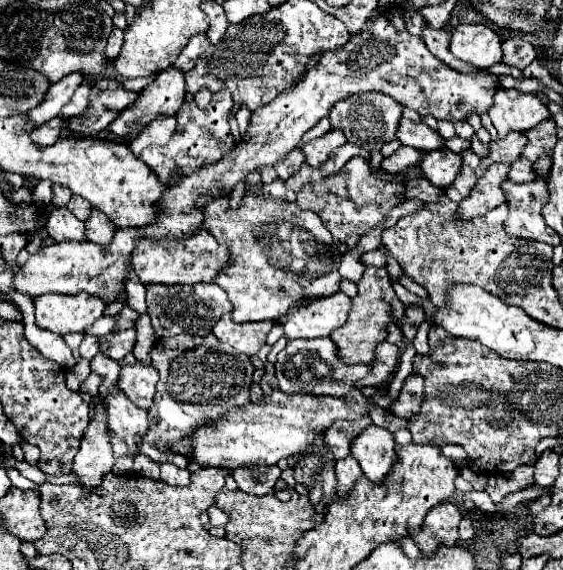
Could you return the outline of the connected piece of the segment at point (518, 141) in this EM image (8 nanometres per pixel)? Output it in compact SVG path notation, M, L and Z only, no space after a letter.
M511 132L503 140L489 142L489 158L481 160L481 164L477 168L477 176L483 176L487 172L487 168L491 166L491 162L513 164L521 156L523 146L527 146L527 136L523 132Z

